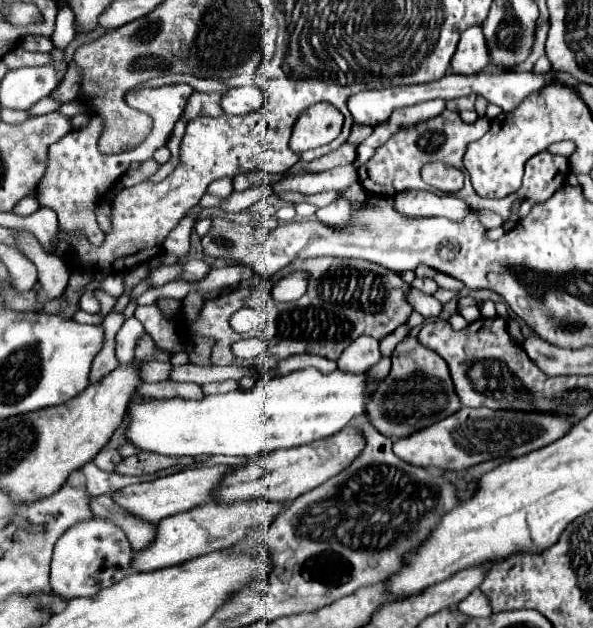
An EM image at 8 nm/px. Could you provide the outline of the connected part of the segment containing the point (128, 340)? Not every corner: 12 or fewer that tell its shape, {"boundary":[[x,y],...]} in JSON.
{"boundary":[[137,318],[117,332],[117,360],[133,364],[135,346],[145,328]]}

